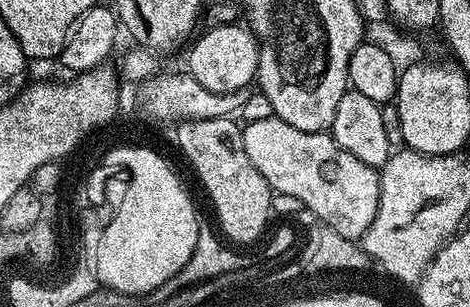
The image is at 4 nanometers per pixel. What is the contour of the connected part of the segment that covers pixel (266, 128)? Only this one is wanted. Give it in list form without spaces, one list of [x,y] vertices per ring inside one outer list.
[[[276,116],[262,118],[262,122],[247,122],[242,128],[246,154],[250,154],[250,162],[266,178],[273,193],[281,192],[297,197],[338,234],[353,241],[359,241],[366,234],[370,222],[374,222],[374,214],[378,214],[378,198],[380,197],[380,173],[375,168],[366,166],[366,162],[358,162],[354,154],[342,150],[328,132],[303,132],[298,126],[290,126],[290,122],[282,122]]]

